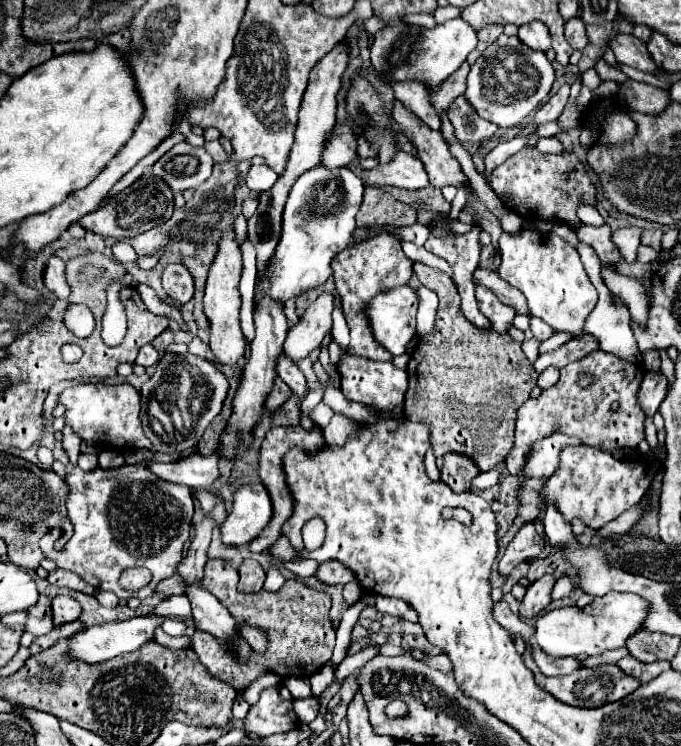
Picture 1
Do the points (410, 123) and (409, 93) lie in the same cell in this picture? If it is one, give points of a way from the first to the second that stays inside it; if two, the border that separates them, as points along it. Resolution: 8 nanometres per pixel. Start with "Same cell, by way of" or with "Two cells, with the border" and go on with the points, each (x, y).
Two cells, with the border (395, 98), (417, 114), (429, 128), (440, 130)

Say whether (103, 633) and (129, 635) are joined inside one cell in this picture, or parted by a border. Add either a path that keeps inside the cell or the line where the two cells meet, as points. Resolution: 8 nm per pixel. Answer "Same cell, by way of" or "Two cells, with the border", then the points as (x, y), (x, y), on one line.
Same cell, by way of (116, 636)

